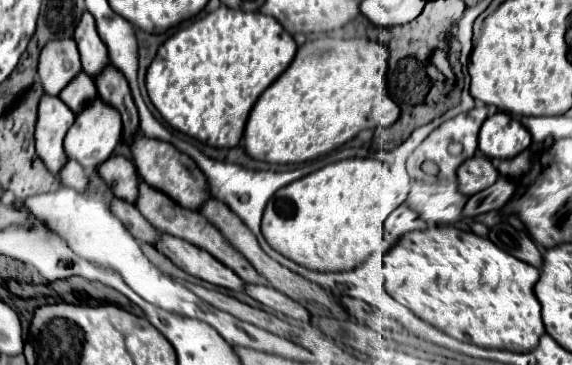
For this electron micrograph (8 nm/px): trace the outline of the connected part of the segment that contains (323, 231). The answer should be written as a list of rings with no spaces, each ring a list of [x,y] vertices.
[[[349,158],[341,162],[333,162],[323,166],[317,172],[311,172],[289,186],[277,190],[277,194],[269,200],[269,206],[263,214],[261,232],[265,240],[285,258],[319,272],[343,272],[349,268],[357,268],[363,264],[375,250],[383,244],[383,224],[389,214],[397,208],[397,204],[381,204],[381,196],[391,194],[381,188],[379,178],[375,174],[381,172],[381,162],[375,158]]]

